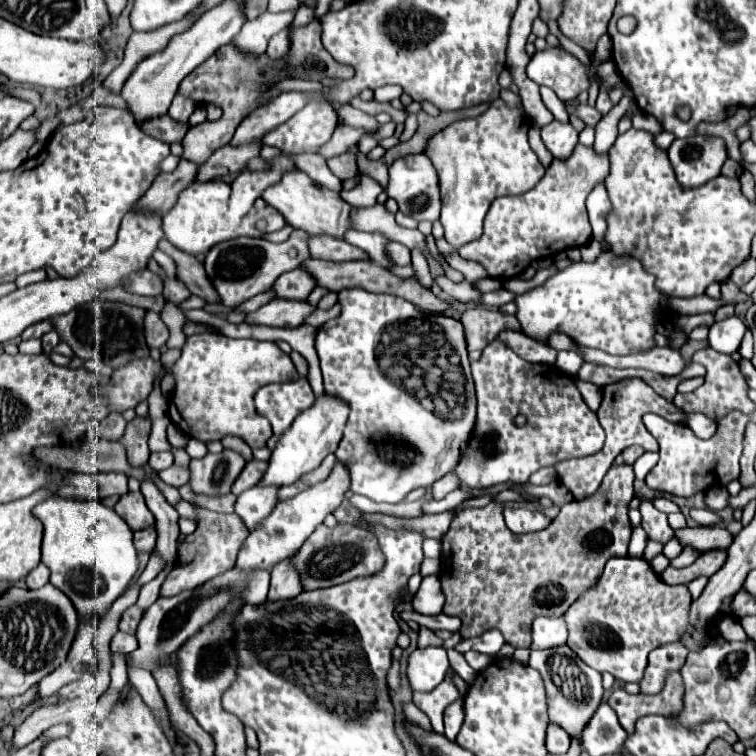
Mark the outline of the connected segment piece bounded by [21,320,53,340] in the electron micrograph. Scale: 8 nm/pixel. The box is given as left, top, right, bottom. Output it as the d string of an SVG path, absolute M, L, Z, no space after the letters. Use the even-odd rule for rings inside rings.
M49 320L41 322L41 324L33 324L33 328L25 328L25 332L21 334L23 340L29 340L29 338L41 338L43 334L47 334L49 330L53 328L53 324Z

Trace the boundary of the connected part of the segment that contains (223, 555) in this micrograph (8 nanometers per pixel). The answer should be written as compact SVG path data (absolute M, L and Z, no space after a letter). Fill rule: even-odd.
M197 506L195 510L199 514L199 526L193 534L185 536L185 540L179 544L179 556L177 556L175 568L169 572L167 580L161 586L163 598L177 596L185 590L195 590L203 586L205 582L213 580L215 576L231 570L241 550L241 544L245 542L247 528L245 524L241 524L241 518L237 514L217 514L217 512L197 508Z

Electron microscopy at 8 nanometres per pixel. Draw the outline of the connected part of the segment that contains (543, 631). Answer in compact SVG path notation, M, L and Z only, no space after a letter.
M535 618L533 620L533 650L545 650L567 642L567 624L563 618Z

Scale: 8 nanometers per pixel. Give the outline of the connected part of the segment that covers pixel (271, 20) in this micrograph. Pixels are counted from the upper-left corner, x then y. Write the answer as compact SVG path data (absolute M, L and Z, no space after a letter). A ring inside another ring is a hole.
M297 10L281 13L263 12L255 20L245 22L231 44L245 56L261 56L265 54L270 38L290 25L296 12Z

